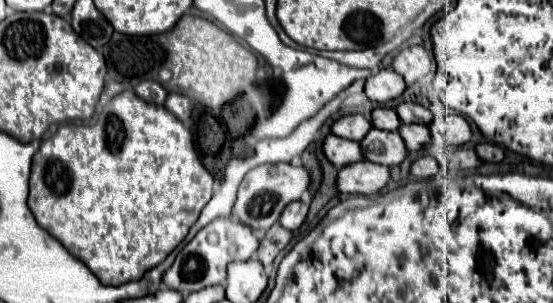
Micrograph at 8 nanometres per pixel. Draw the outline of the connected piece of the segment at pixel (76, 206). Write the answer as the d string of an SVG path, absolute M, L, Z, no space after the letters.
M125 90L101 110L93 126L61 126L33 156L29 208L35 220L51 236L61 240L75 258L85 262L103 284L121 286L139 280L177 248L199 218L203 206L211 200L213 176L195 154L193 136L187 130L193 125L192 112L189 122L181 122L165 106L149 104L133 90Z

